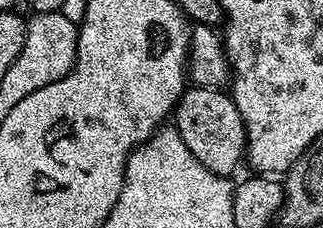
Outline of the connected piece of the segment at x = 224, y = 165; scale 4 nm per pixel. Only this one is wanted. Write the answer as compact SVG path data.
M189 86L178 101L174 112L176 132L186 141L186 149L215 175L231 176L246 155L244 122L234 105L231 94L214 87Z

